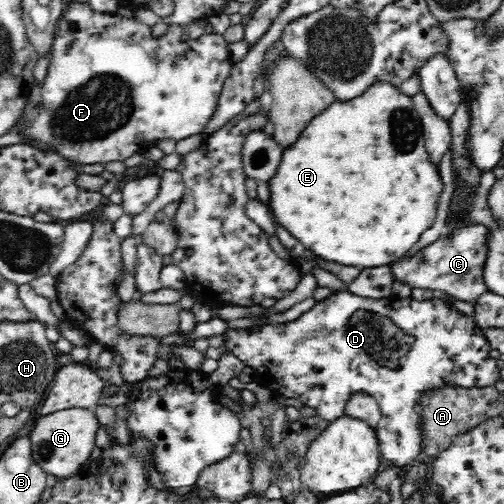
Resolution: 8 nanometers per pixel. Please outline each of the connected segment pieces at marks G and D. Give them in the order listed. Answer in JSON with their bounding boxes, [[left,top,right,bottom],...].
[[29,408,99,478],[222,289,499,467]]

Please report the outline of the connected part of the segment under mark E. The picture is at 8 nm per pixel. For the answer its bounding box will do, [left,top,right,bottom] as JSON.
[267,80,443,268]

